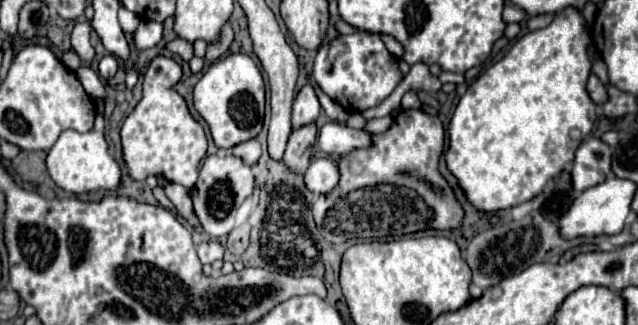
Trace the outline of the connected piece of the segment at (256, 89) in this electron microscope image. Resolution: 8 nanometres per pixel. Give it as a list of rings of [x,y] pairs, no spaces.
[[[229,54],[227,58],[209,64],[203,78],[193,92],[195,108],[209,124],[213,142],[219,148],[231,148],[239,142],[251,140],[263,126],[265,84],[257,64],[247,54]]]

